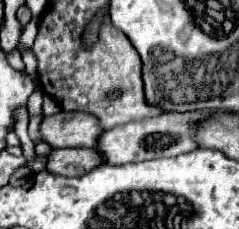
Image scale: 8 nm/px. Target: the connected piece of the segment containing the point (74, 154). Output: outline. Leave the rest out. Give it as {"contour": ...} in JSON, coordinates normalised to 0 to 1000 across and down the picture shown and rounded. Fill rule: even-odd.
{"contour":[[[226,651],[201,686],[192,738],[268,764],[268,773],[343,773],[427,721],[427,686],[410,686],[410,651]],[[393,677],[393,729],[385,729]]]}

